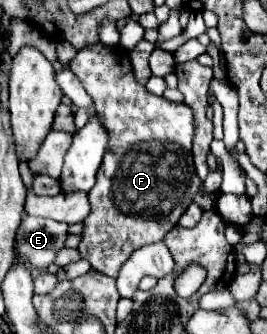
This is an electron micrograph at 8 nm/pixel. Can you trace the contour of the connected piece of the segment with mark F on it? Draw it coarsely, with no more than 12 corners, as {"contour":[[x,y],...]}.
{"contour":[[121,45],[69,69],[109,149],[79,251],[117,277],[201,187],[193,109],[147,93]]}

